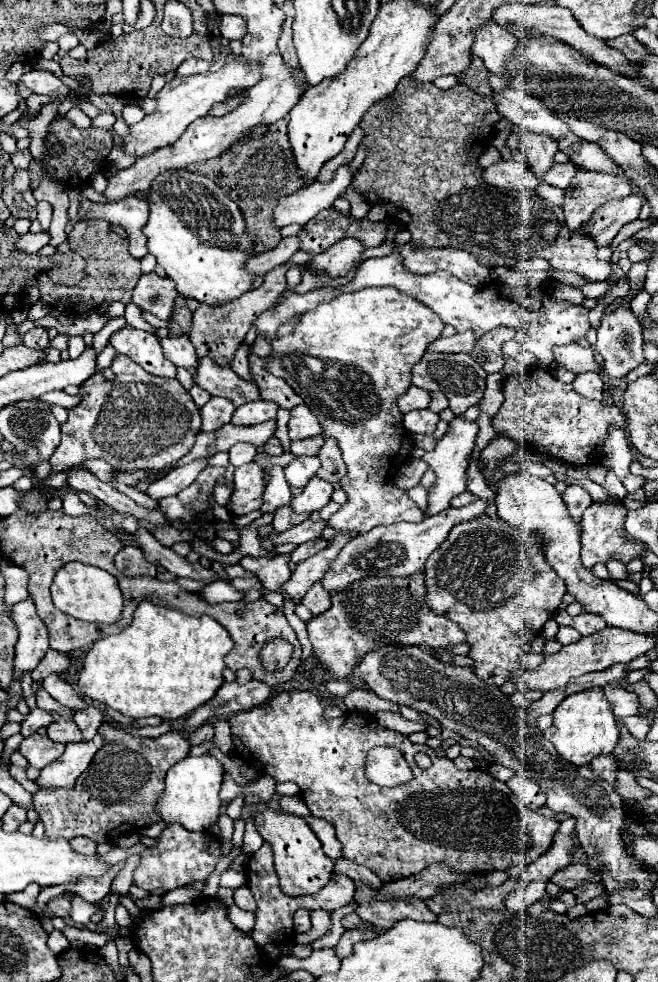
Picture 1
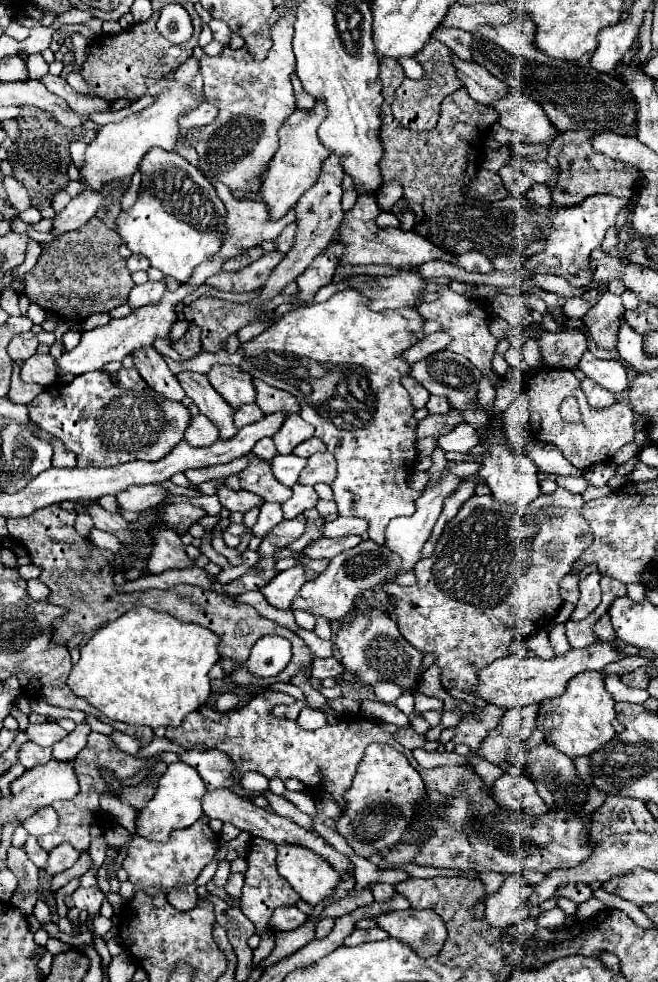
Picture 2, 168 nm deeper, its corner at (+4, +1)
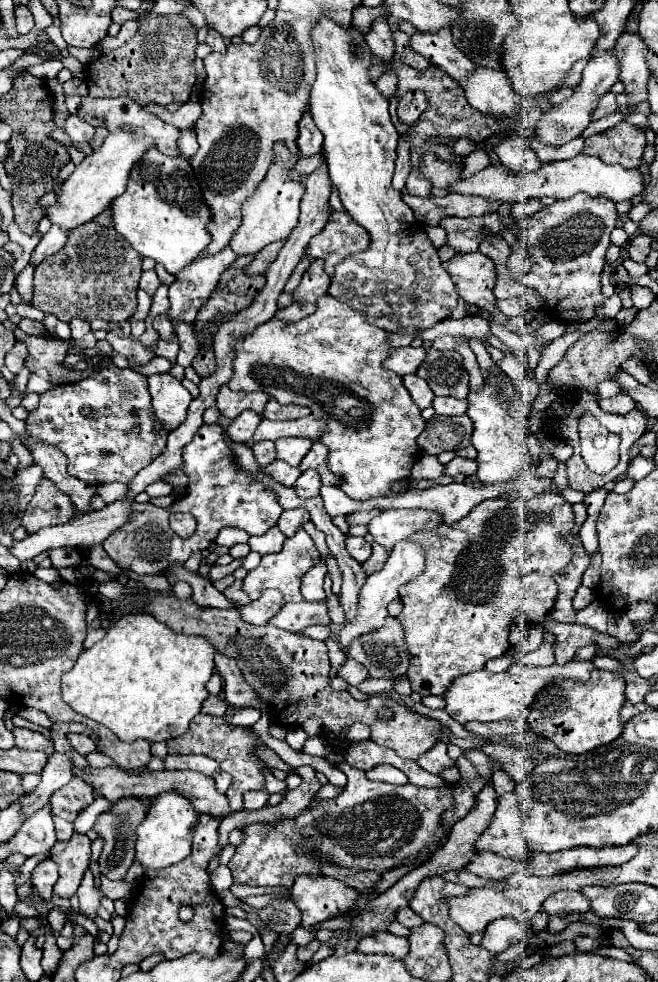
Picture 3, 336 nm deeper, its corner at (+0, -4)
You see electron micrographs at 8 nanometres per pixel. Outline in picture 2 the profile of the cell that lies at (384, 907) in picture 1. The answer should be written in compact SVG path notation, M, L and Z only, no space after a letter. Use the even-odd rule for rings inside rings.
M432 909L388 911L388 913L374 917L374 921L390 937L398 937L404 943L412 945L416 951L420 951L422 957L436 955L446 941L444 921ZM424 937L428 943L424 943Z

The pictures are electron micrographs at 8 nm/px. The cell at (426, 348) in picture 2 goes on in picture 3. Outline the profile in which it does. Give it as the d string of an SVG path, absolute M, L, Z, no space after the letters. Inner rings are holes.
M406 346L406 348L398 348L398 350L392 350L388 360L384 360L384 368L396 372L398 376L406 376L406 374L414 374L420 366L420 362L424 360L426 356L426 348L412 348L412 346Z

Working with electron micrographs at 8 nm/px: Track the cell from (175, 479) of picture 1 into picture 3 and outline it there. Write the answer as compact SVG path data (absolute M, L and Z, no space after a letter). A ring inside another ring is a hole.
M116 500L112 504L108 504L104 510L98 510L98 512L86 512L78 518L72 518L68 524L60 524L60 526L50 526L50 528L42 528L34 534L28 534L24 540L14 540L12 548L10 548L10 554L16 556L18 560L32 560L34 556L42 554L42 552L48 552L52 548L60 548L60 546L86 546L90 548L92 544L100 544L104 542L114 530L122 528L122 524L128 520L130 516L130 508L132 508L132 502L128 500Z

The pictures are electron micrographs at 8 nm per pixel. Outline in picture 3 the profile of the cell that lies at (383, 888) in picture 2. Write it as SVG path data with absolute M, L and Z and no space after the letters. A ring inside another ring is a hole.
M402 908L402 910L398 912L396 920L398 920L400 924L404 924L406 928L414 928L414 926L420 926L420 924L424 922L424 920L422 920L420 916L416 916L416 912L412 912L410 908Z

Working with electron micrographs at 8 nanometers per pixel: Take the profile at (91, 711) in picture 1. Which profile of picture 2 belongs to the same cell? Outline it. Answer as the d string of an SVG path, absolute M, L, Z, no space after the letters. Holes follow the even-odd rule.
M88 723L76 725L76 729L74 729L66 739L58 741L58 743L52 747L52 749L54 749L54 751L52 751L52 757L58 759L58 761L74 759L74 757L82 751L82 747L84 747L84 743L86 743L90 731L92 731L92 729L90 729Z

